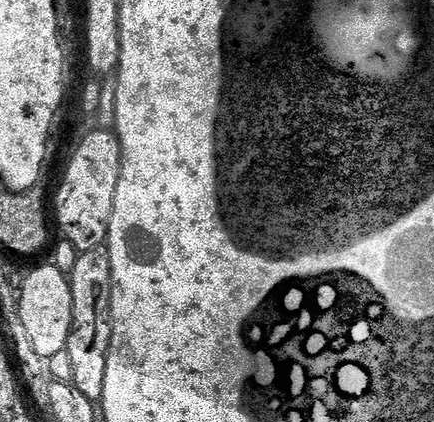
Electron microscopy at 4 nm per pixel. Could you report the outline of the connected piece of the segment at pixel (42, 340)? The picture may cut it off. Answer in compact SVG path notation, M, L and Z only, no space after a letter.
M44 262L24 278L23 289L20 287L17 295L21 325L25 326L36 354L46 362L53 358L53 354L65 352L69 330L73 326L73 294L68 273L57 270L50 262Z

